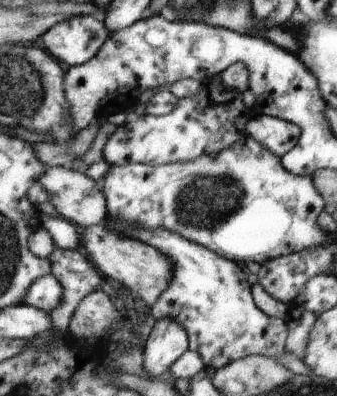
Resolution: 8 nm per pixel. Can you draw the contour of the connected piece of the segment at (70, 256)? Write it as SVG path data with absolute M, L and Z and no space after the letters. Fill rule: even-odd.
M56 248L49 257L52 261L52 274L64 287L62 303L50 312L56 332L69 334L69 325L80 307L82 299L92 295L94 291L100 291L100 284L106 278L99 273L99 269L80 251L64 251Z

